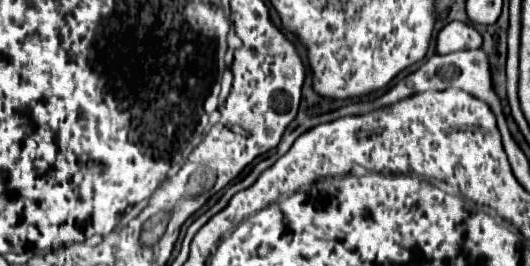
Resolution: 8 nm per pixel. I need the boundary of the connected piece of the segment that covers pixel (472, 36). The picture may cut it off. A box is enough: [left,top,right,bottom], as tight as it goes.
[436,22,482,54]

